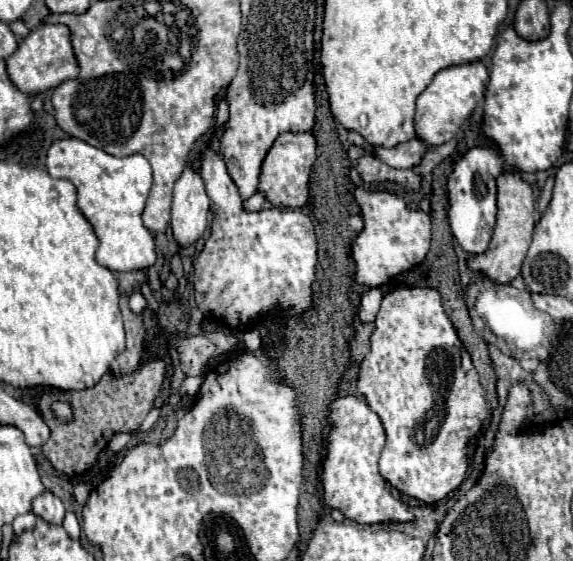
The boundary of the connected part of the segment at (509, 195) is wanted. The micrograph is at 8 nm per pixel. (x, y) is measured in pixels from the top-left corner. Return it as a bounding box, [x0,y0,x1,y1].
[469,172,535,284]

